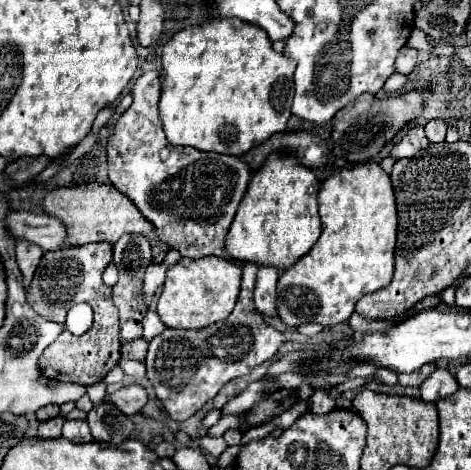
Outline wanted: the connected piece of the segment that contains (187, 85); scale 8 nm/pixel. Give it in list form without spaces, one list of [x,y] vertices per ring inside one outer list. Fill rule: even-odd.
[[[212,18],[174,34],[162,50],[162,94],[158,102],[164,134],[174,146],[192,146],[204,152],[246,154],[274,132],[284,132],[294,98],[296,64],[272,48],[270,38],[238,18]]]

